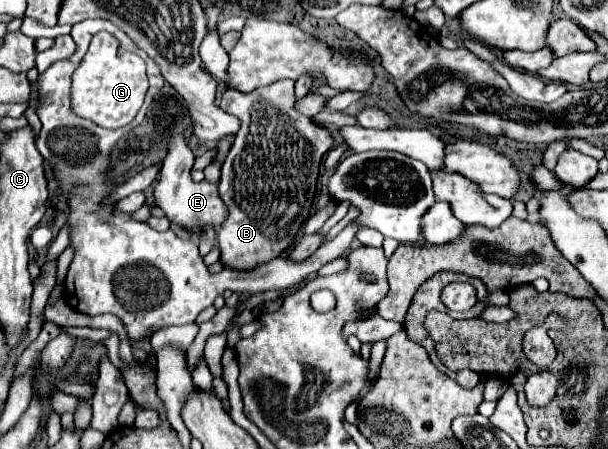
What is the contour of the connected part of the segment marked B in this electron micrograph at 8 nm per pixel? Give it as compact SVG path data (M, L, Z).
M279 80L271 86L253 90L251 94L243 94L233 88L227 88L221 94L219 106L241 120L241 130L223 162L219 180L219 194L229 208L229 218L217 230L221 264L225 268L251 270L281 256L291 248L297 232L309 218L309 210L317 190L321 158L335 146L335 138L325 126L313 122L309 116L299 114L299 110L295 110L293 84L293 80Z

